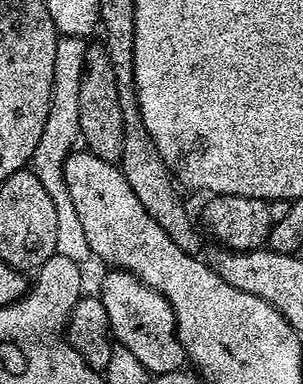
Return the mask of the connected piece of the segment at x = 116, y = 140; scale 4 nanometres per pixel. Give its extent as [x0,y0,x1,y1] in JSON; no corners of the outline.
[78,42,125,163]

